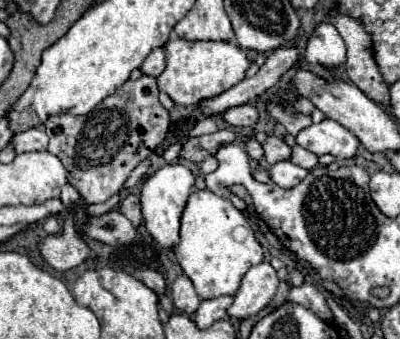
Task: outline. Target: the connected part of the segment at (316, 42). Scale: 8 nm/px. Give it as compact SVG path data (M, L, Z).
M319 23L305 47L305 61L335 69L345 63L345 43L331 23Z

